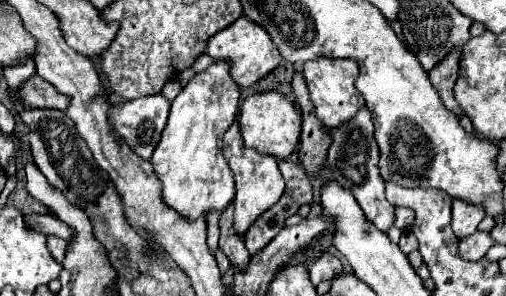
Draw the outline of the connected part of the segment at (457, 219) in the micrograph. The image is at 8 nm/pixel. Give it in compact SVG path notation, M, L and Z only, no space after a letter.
M453 200L453 222L451 228L455 236L467 238L477 230L477 224L483 220L483 208L475 208L463 200Z

